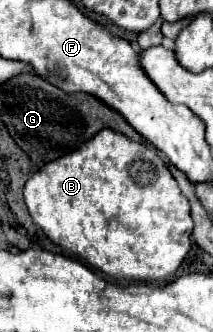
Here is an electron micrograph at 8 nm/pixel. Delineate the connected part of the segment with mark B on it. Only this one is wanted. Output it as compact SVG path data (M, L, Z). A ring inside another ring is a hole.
M102 129L76 151L48 163L24 185L24 201L34 223L62 249L118 281L168 281L190 251L190 203L182 195L164 159L148 145L134 143L112 129Z

